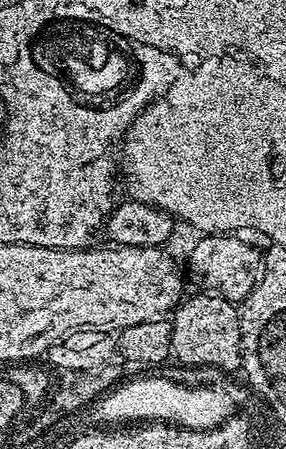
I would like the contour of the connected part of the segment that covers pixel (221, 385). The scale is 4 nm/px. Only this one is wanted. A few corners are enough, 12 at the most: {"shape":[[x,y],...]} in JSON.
{"shape":[[218,375],[206,389],[137,376],[102,407],[122,423],[211,431],[244,395]]}

